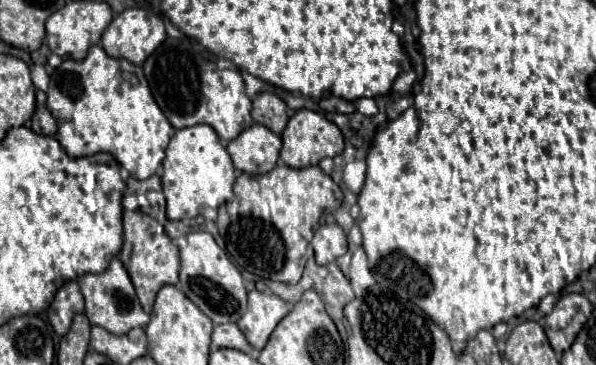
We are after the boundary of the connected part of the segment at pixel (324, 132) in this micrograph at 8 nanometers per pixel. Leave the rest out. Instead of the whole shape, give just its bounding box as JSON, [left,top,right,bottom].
[280,110,344,168]

